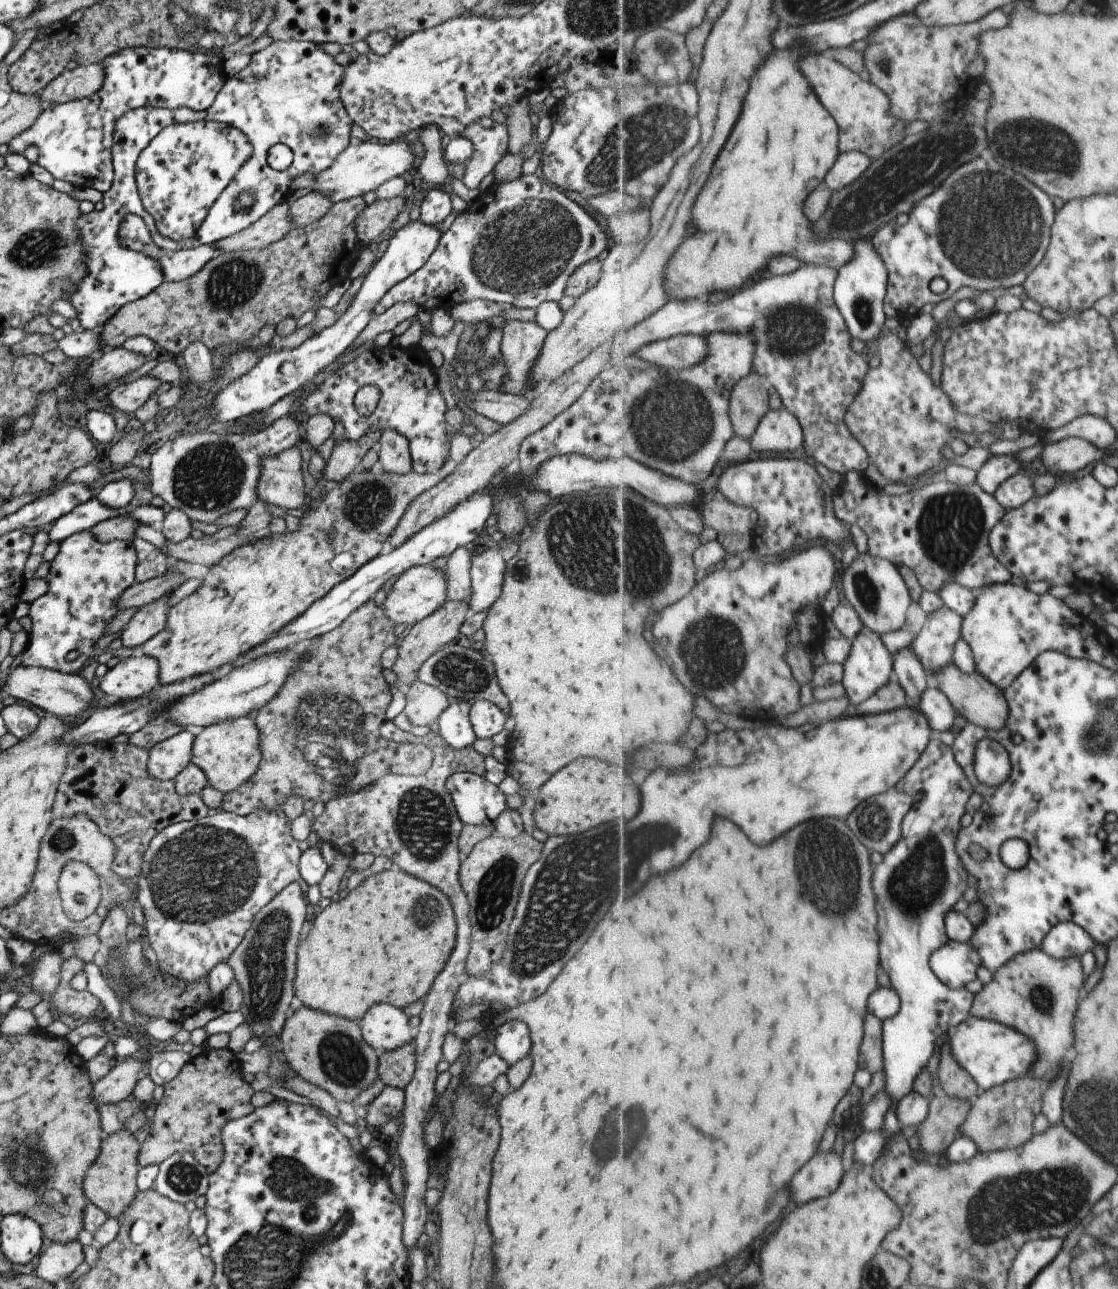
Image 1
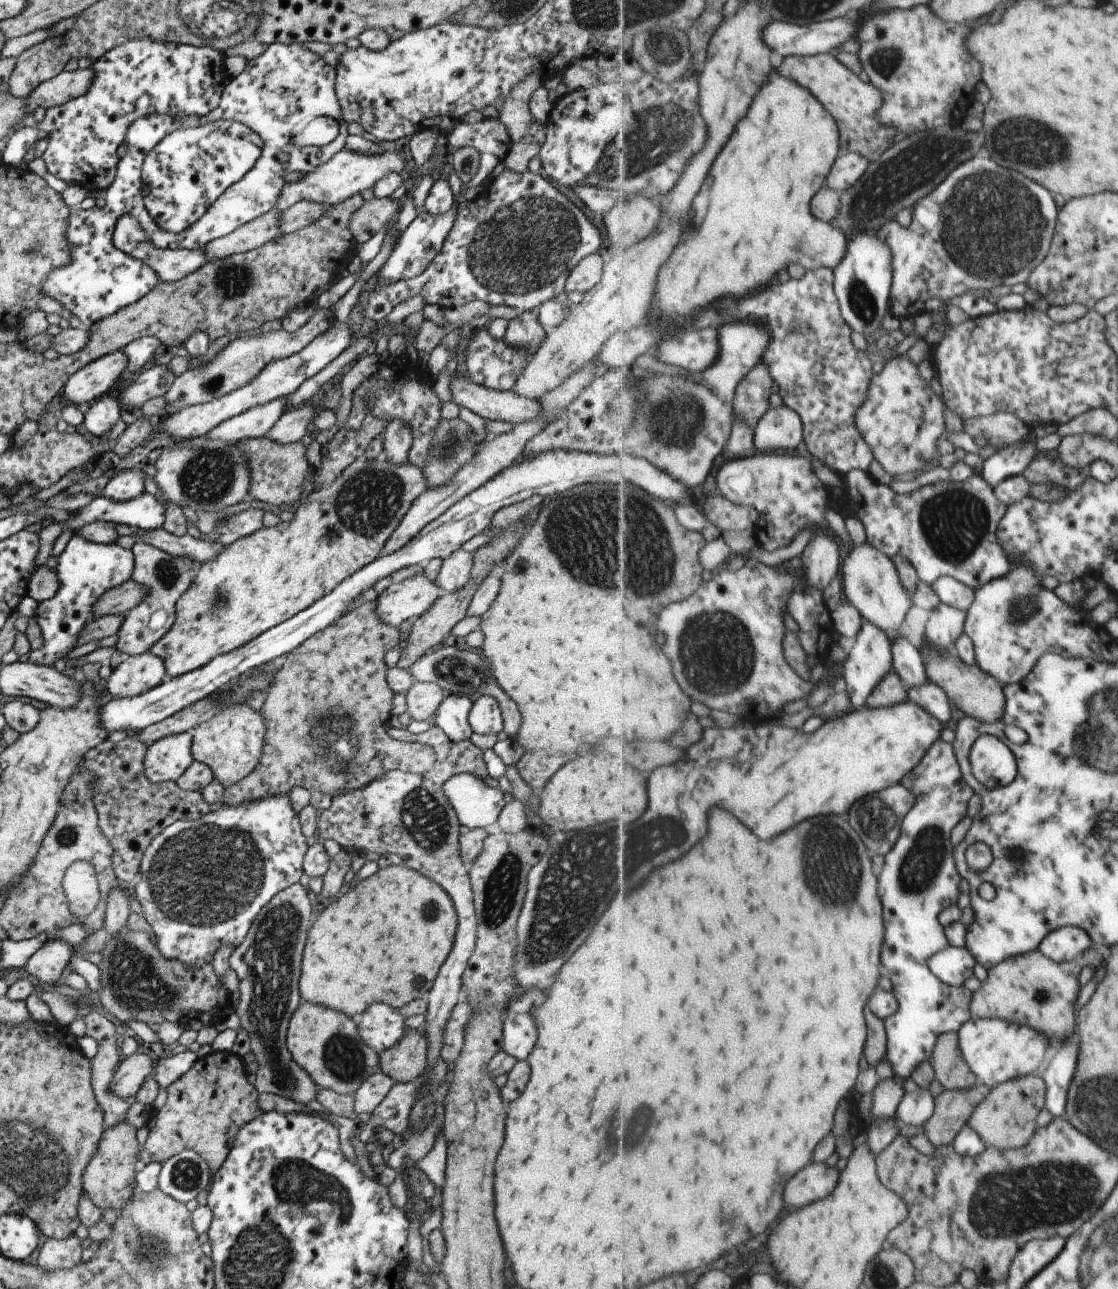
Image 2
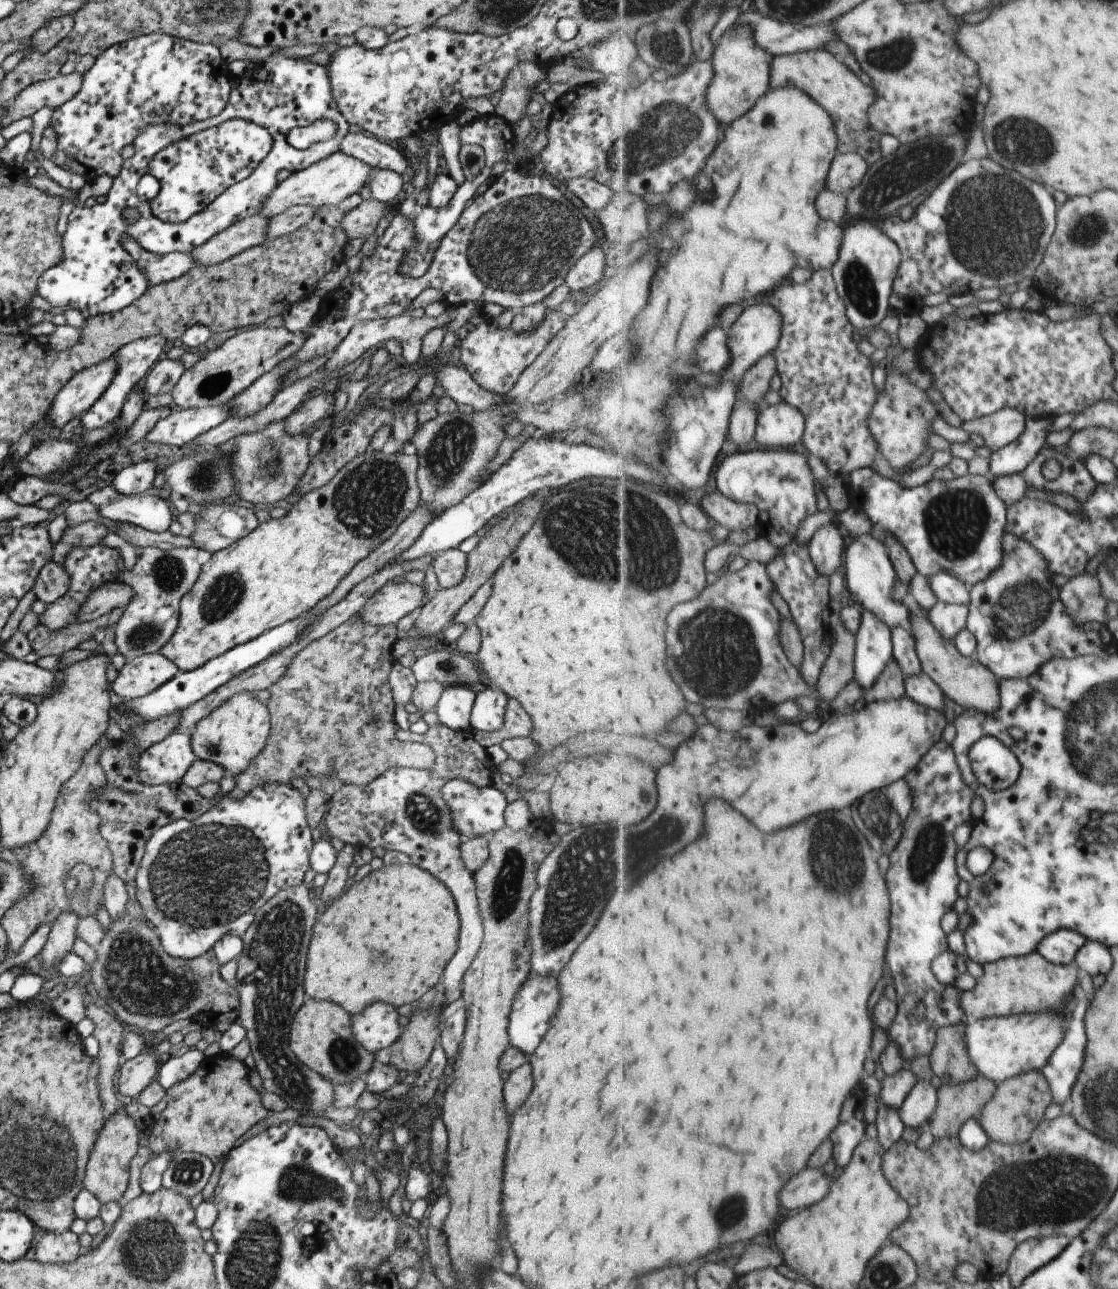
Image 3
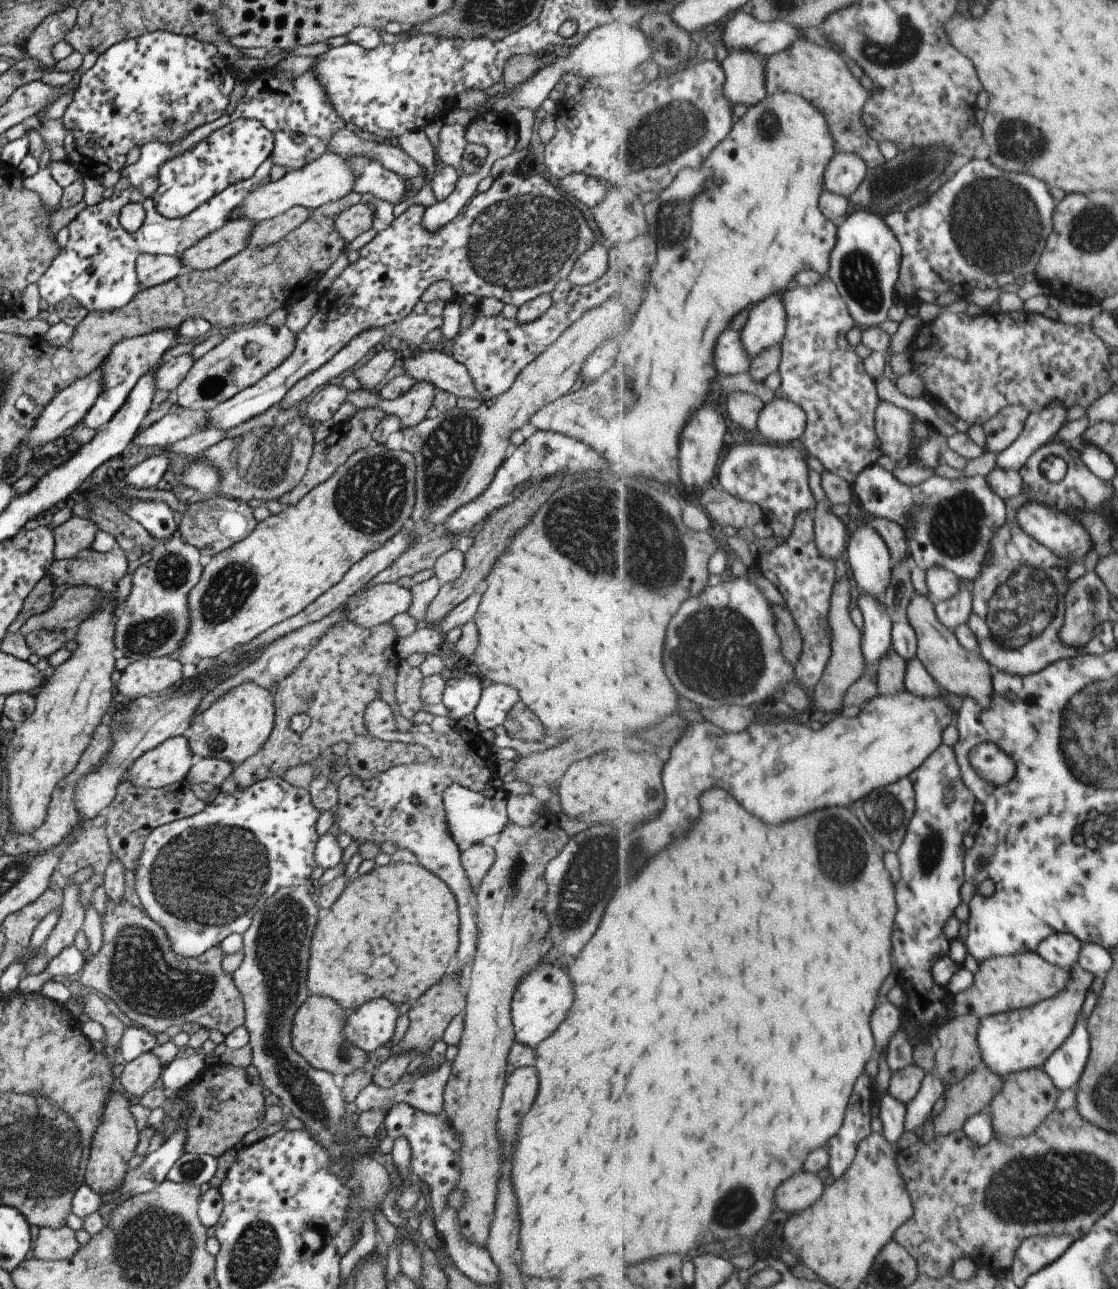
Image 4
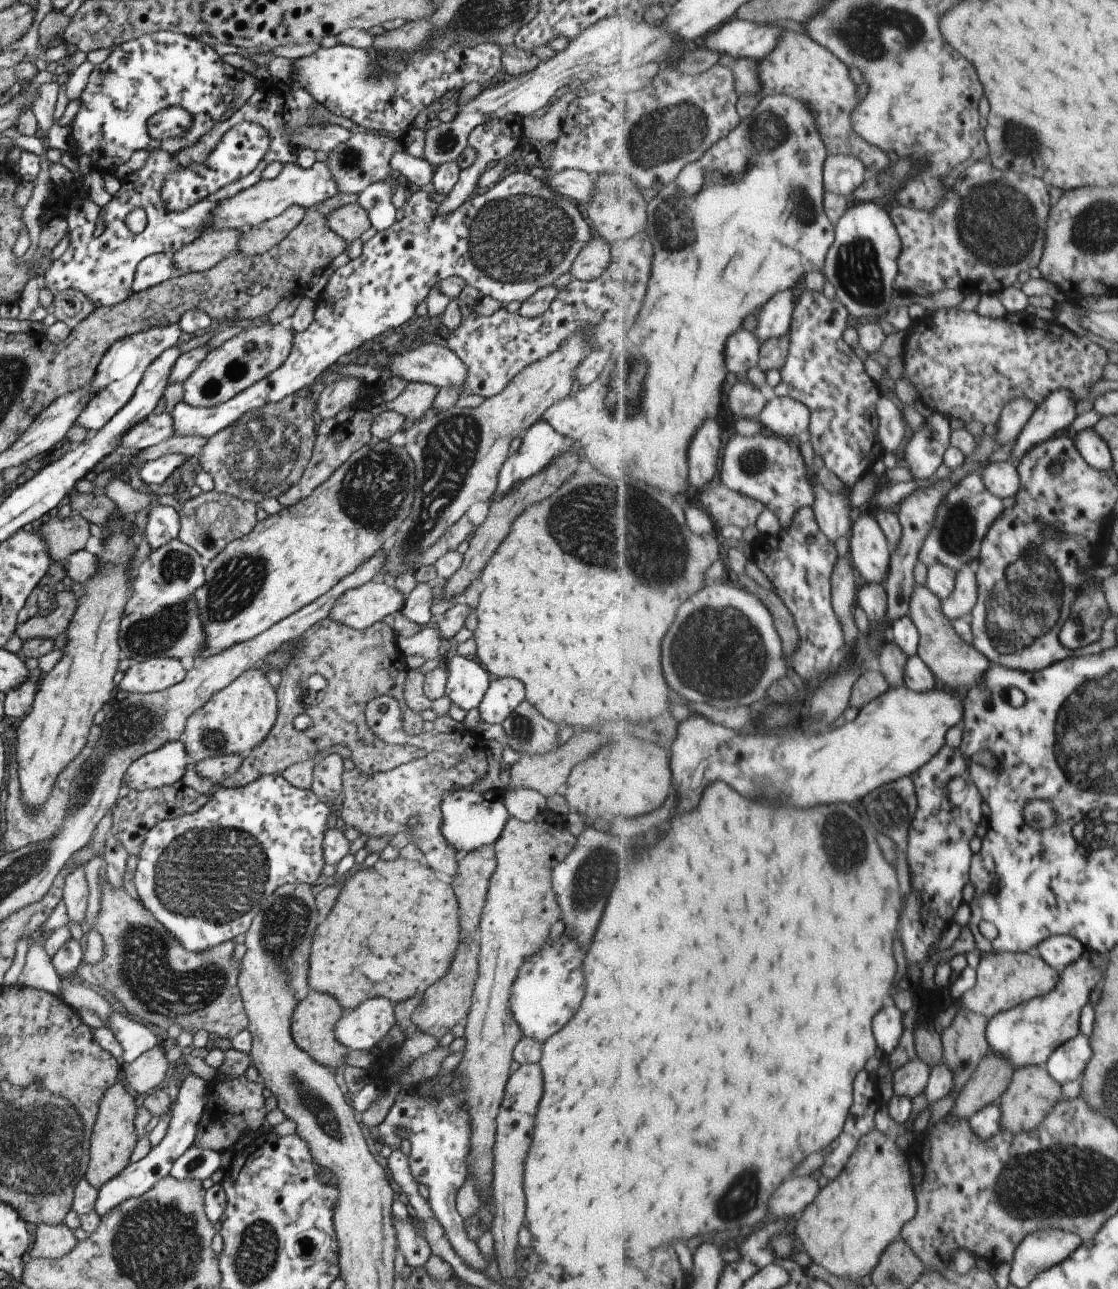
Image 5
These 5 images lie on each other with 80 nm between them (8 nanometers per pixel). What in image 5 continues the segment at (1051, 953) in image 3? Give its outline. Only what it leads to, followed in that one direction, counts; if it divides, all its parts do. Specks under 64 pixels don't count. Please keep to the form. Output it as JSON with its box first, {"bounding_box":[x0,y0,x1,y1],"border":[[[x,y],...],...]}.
{"bounding_box":[1035,935,1086,972],"border":[[[1055,935],[1045,939],[1035,951],[1052,967],[1062,972],[1084,956],[1086,947],[1073,935]]]}

